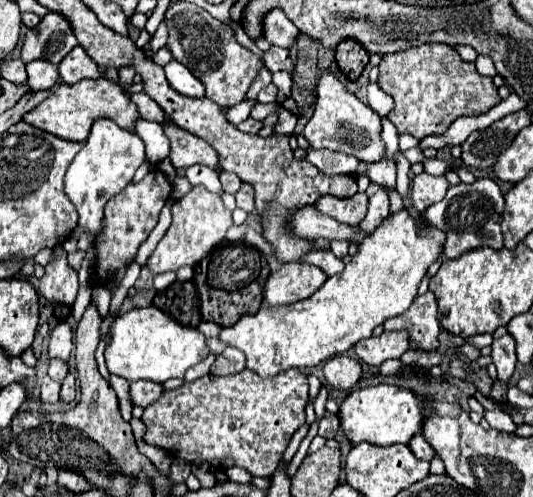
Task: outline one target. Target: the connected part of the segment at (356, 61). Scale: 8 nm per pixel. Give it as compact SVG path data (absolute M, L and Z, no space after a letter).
M345 39L337 45L337 63L339 69L351 79L359 79L361 71L365 69L365 65L369 63L369 53L363 49L363 45L355 39Z

